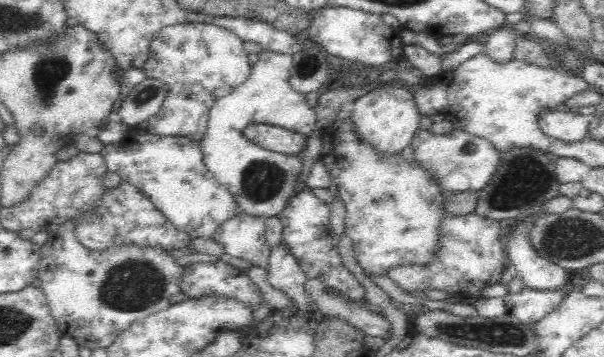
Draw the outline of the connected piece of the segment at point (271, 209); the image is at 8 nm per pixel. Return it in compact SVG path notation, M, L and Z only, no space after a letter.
M269 50L260 51L258 61L253 65L250 77L234 88L234 91L218 99L210 109L208 129L201 141L206 169L215 181L226 187L234 196L240 211L261 218L276 217L282 213L288 200L294 195L295 178L301 170L302 158L299 155L282 155L281 153L266 151L266 149L262 149L247 140L242 135L242 129L250 123L267 123L294 132L302 132L307 136L315 130L315 110L306 105L304 95L298 95L290 87L292 66L293 59L290 54L276 53Z

